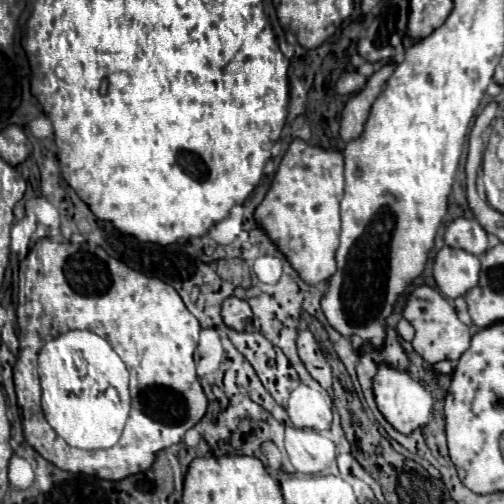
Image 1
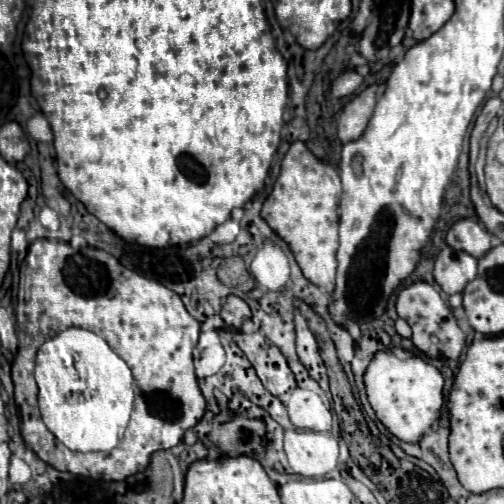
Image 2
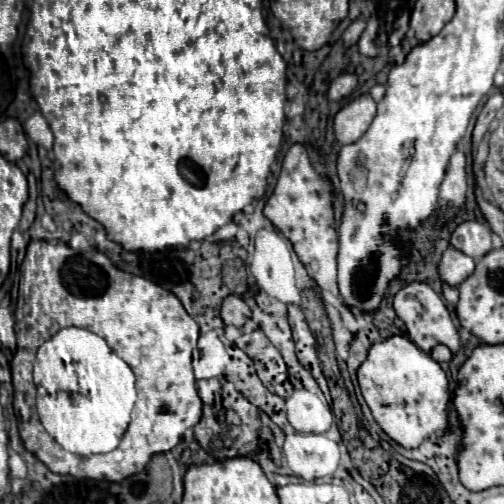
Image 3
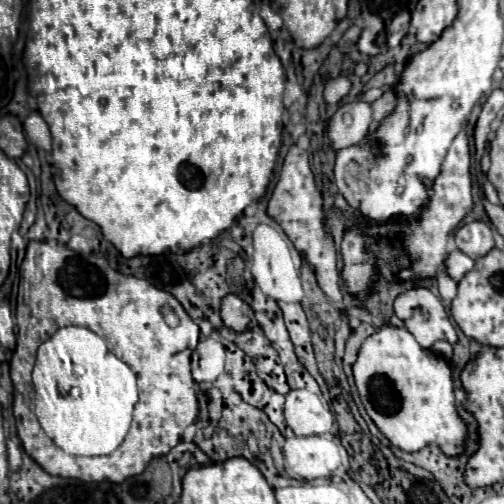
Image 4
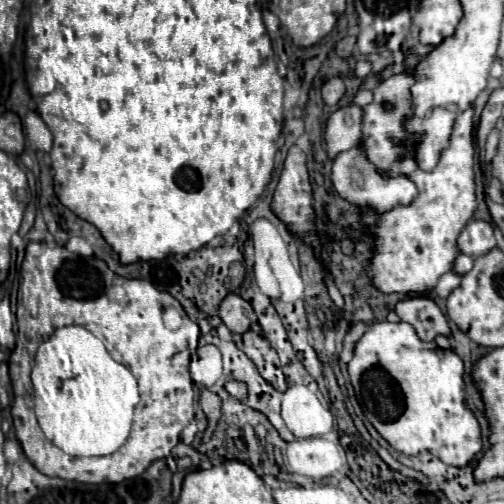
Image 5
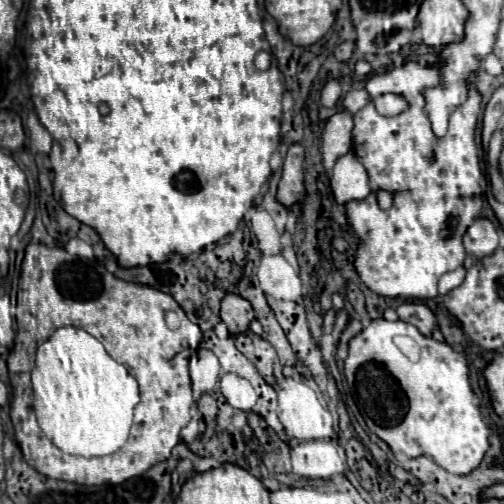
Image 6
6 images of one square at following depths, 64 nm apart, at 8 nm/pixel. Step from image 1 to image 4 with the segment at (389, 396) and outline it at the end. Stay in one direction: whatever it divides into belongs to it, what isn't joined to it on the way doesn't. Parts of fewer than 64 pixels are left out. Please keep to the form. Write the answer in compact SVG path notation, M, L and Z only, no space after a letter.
M386 324L380 330L376 330L372 336L368 336L352 366L352 374L368 416L378 426L378 430L390 440L392 446L404 452L418 452L424 446L434 444L446 456L460 456L466 452L468 424L460 418L456 408L452 362L436 354L432 348L422 348L406 326L396 328Z

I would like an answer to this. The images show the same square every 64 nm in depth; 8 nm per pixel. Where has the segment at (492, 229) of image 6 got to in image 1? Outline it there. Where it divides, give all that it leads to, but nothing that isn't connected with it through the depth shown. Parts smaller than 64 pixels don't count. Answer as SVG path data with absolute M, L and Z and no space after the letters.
M456 218L444 234L444 242L452 248L462 248L474 256L482 256L488 250L488 234L476 220Z

